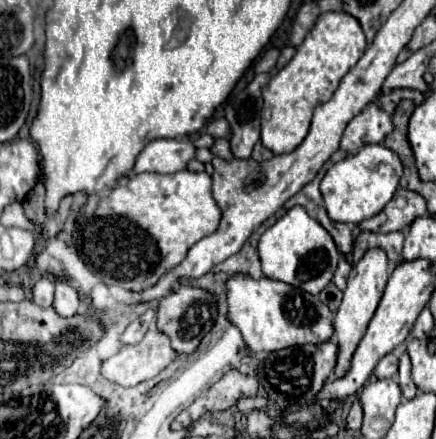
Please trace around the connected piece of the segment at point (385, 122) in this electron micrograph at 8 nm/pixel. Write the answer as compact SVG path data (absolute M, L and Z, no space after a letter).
M372 101L366 105L366 109L360 115L356 115L348 123L348 127L342 135L340 147L346 153L356 153L358 149L362 149L368 143L382 143L384 137L388 133L392 133L392 129L394 129L394 125L392 125L390 115Z

